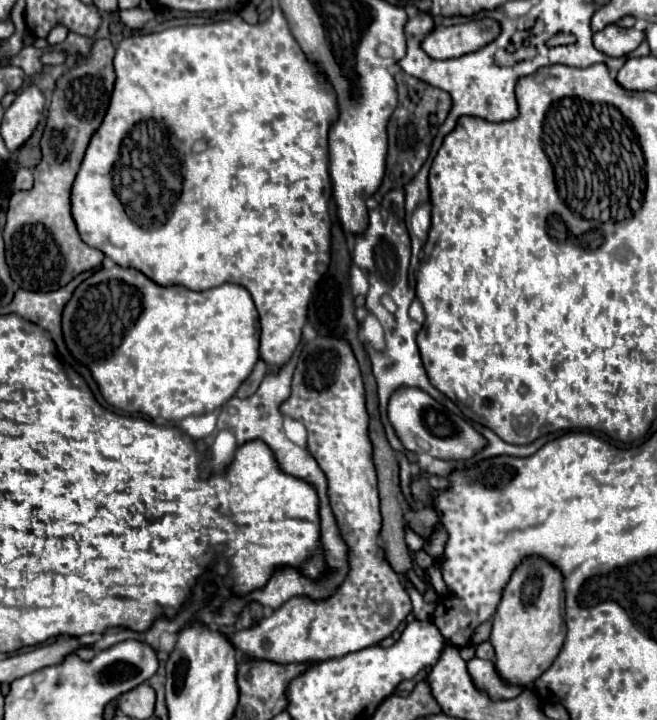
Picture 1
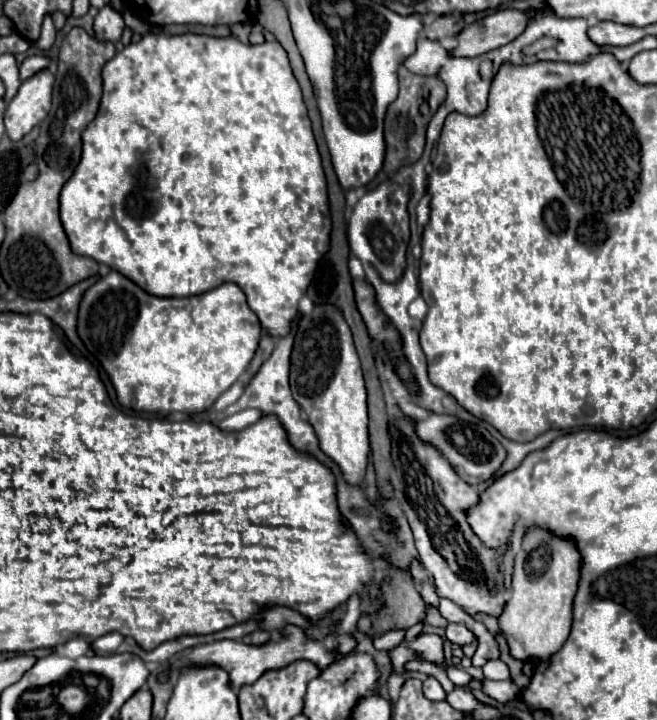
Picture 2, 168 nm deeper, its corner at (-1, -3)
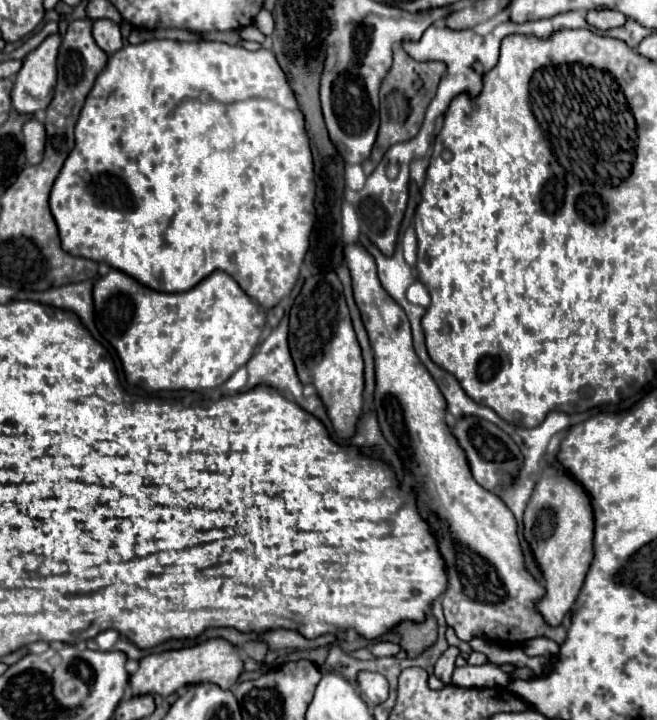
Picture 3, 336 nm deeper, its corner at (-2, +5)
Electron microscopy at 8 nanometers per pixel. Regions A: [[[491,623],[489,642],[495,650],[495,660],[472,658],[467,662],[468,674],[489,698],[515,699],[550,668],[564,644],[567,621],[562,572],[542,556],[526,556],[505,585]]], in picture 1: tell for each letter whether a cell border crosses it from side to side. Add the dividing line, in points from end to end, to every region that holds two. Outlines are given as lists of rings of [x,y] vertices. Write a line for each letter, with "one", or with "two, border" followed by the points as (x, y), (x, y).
A: two, border (494, 660), (497, 673), (505, 681), (522, 684), (525, 687)

